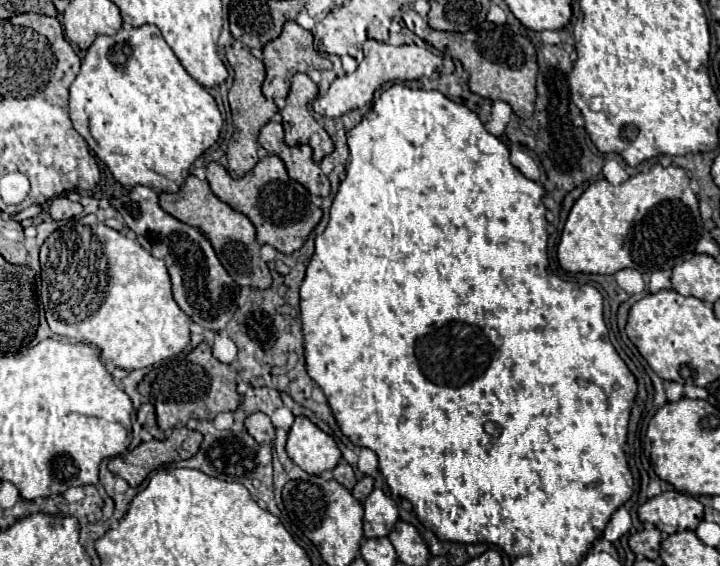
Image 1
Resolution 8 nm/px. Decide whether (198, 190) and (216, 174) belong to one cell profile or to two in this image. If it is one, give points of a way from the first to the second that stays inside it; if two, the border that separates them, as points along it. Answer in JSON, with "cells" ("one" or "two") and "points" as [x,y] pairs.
{"cells":"two","points":[[206,180],[218,199],[221,199],[224,203],[230,205],[232,209],[243,213],[250,219],[255,227],[258,244]]}

